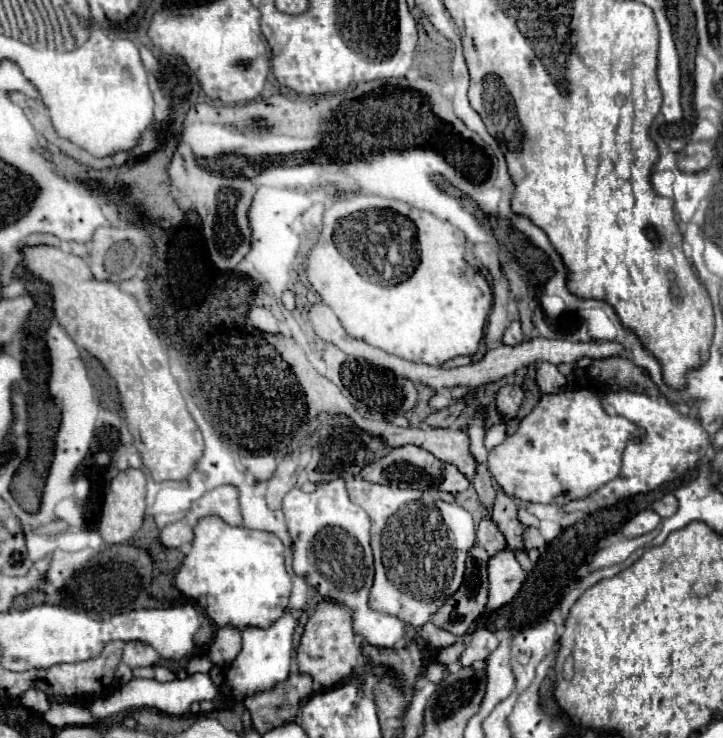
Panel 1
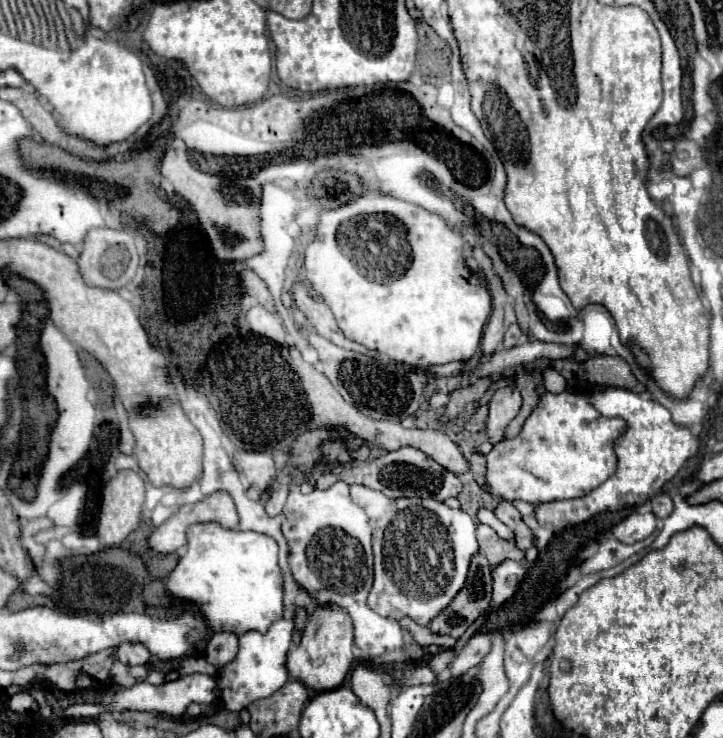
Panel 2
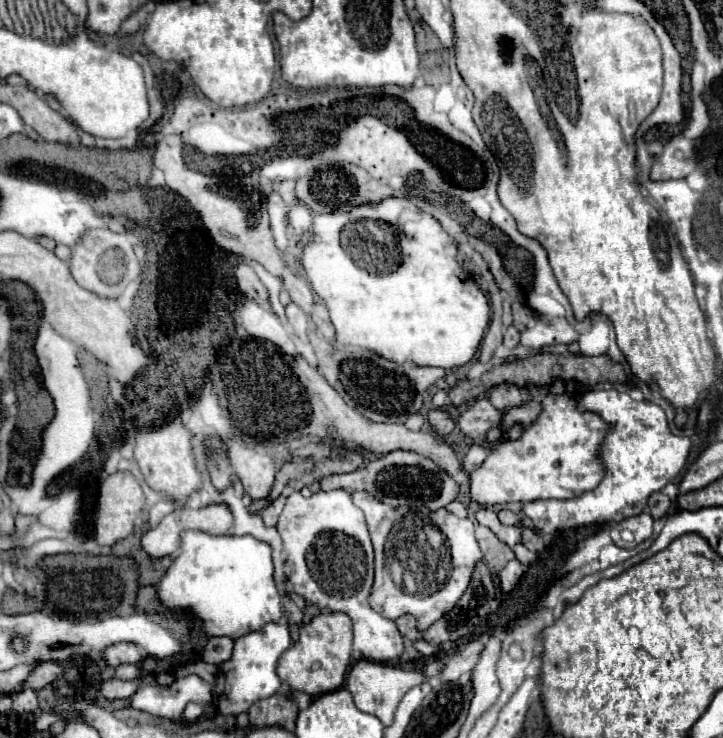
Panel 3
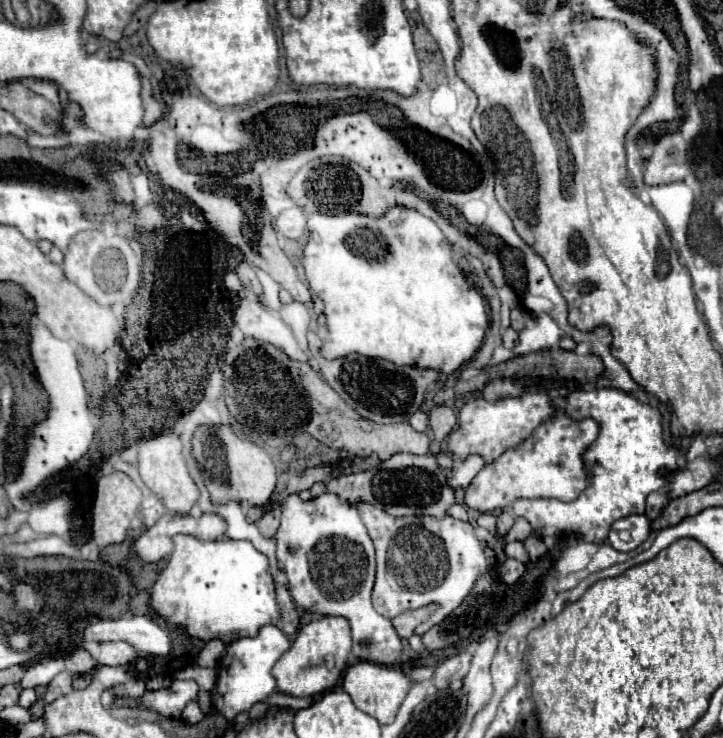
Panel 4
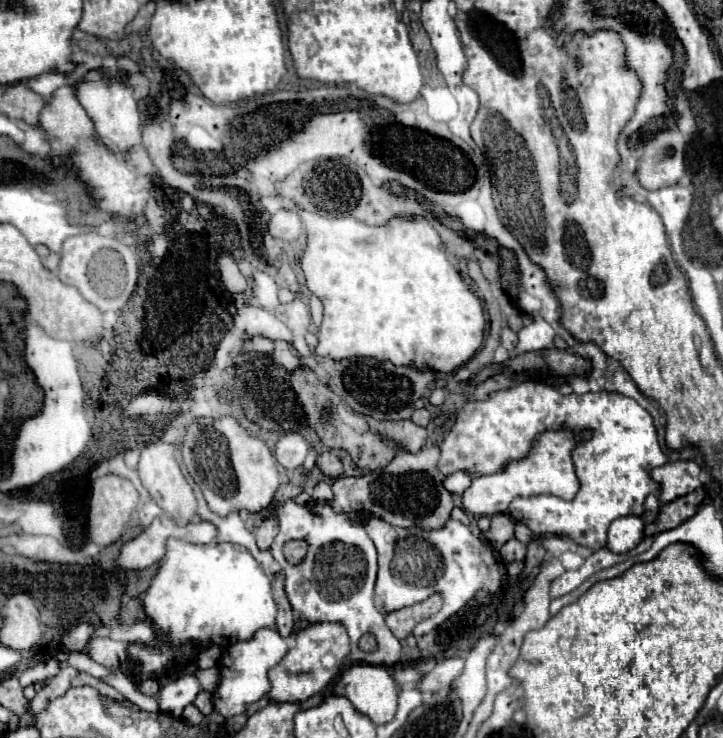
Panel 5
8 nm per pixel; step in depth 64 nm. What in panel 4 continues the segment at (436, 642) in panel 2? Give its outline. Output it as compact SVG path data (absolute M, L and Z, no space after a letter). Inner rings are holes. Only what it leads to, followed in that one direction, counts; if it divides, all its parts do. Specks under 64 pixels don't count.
M424 606L424 608L418 608L418 610L408 610L408 612L402 612L400 616L392 618L392 624L398 632L400 638L410 638L414 634L414 628L424 622L430 614L434 612L434 606Z

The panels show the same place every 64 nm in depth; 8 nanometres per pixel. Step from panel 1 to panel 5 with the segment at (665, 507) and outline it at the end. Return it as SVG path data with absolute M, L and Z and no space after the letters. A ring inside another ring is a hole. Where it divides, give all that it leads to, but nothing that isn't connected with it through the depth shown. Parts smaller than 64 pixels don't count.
M650 494L650 496L646 498L646 502L644 502L644 512L646 512L646 516L652 516L652 518L656 520L656 516L658 516L658 512L660 512L660 500L658 500L656 494Z

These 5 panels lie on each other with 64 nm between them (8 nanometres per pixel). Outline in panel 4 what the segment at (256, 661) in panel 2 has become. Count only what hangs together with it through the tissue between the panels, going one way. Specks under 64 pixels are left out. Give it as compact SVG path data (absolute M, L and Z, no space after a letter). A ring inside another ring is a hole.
M274 624L262 626L252 638L240 638L228 646L226 658L218 664L218 682L212 694L214 708L232 720L236 714L250 710L254 702L266 700L276 690L276 680L272 676L272 666L290 648L288 636Z

